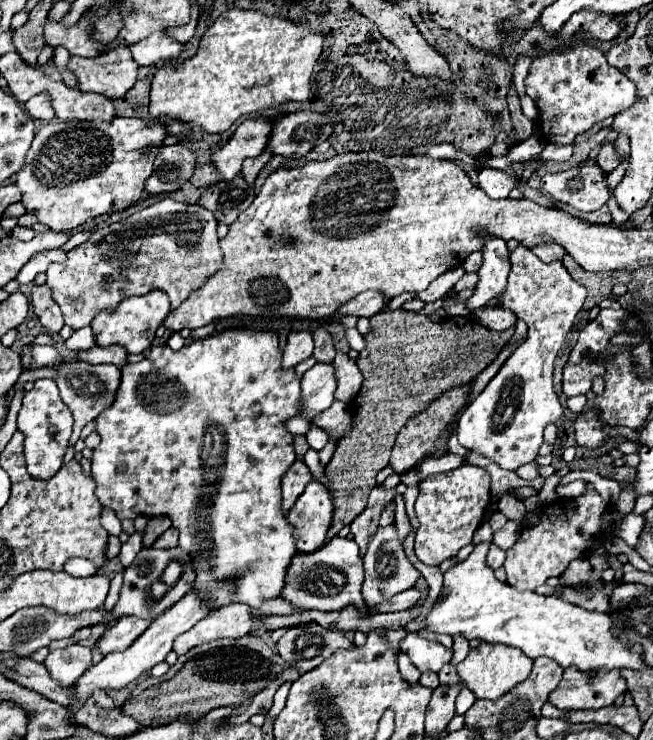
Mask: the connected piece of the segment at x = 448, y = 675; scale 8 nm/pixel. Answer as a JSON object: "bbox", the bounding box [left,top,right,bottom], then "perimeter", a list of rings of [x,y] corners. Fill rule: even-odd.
{"bbox":[439,662,463,686],"perimeter":[[[451,662],[445,664],[445,668],[441,668],[439,680],[441,680],[441,684],[449,684],[449,686],[453,686],[453,684],[463,684],[461,678],[457,676],[457,672],[455,672],[455,664],[451,664]]]}

